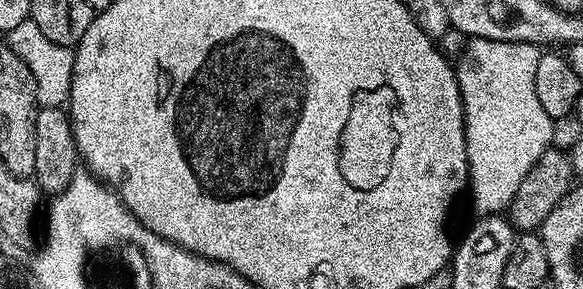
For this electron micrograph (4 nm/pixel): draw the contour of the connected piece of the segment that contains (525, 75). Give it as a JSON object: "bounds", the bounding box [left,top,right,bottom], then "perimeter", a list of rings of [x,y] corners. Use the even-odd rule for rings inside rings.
{"bounds":[438,26,554,216],"perimeter":[[[449,26],[446,34],[438,38],[438,47],[445,56],[455,58],[464,48],[460,61],[455,61],[457,80],[470,80],[460,88],[464,107],[464,137],[466,138],[466,158],[468,159],[467,191],[472,191],[472,204],[480,216],[495,216],[507,213],[514,193],[522,183],[522,178],[530,174],[530,166],[542,158],[542,154],[552,145],[554,121],[542,110],[535,90],[535,78],[541,75],[540,52],[535,44],[522,42],[498,42],[486,38],[472,38],[466,43],[465,36],[457,28]]]}

